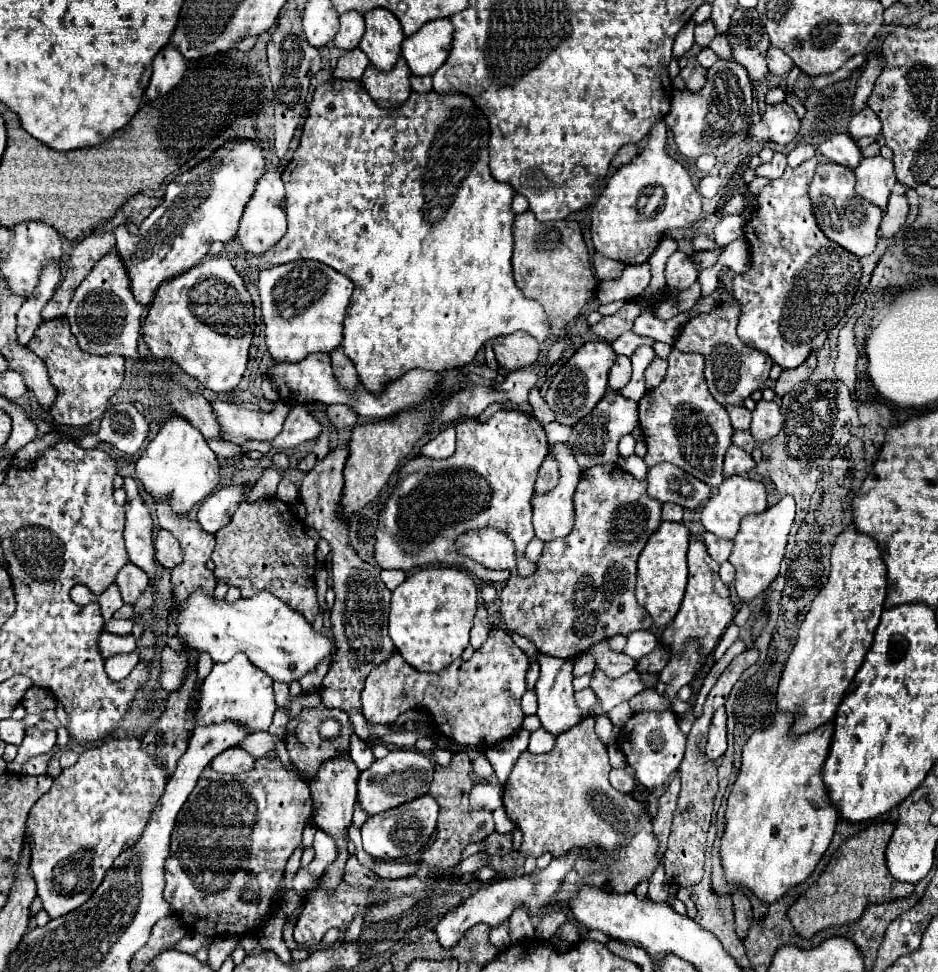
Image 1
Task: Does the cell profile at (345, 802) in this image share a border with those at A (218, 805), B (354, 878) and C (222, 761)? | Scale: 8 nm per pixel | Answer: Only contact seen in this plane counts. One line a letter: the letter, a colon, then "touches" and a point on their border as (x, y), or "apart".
A: touches (311, 798)
B: touches (343, 867)
C: apart

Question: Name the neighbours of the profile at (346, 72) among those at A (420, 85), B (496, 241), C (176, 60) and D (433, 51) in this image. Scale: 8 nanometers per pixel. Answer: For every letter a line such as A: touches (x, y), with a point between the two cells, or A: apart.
A: apart
B: touches (346, 79)
C: apart
D: apart

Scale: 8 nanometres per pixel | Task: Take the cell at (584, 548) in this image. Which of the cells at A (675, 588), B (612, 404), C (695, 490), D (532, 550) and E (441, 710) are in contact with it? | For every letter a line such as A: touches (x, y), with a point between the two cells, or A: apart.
A: touches (636, 576)
B: touches (600, 464)
C: touches (649, 495)
D: touches (541, 553)
E: touches (506, 630)

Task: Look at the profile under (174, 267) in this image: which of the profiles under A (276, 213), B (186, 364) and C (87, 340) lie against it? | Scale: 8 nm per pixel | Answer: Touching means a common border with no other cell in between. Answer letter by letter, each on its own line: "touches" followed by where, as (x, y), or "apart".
A: touches (248, 201)
B: touches (173, 277)
C: touches (130, 278)

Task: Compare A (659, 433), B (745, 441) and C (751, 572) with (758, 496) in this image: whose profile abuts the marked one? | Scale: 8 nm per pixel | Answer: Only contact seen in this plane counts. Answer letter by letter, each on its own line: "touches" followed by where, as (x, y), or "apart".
A: touches (720, 483)
B: apart
C: touches (747, 515)

